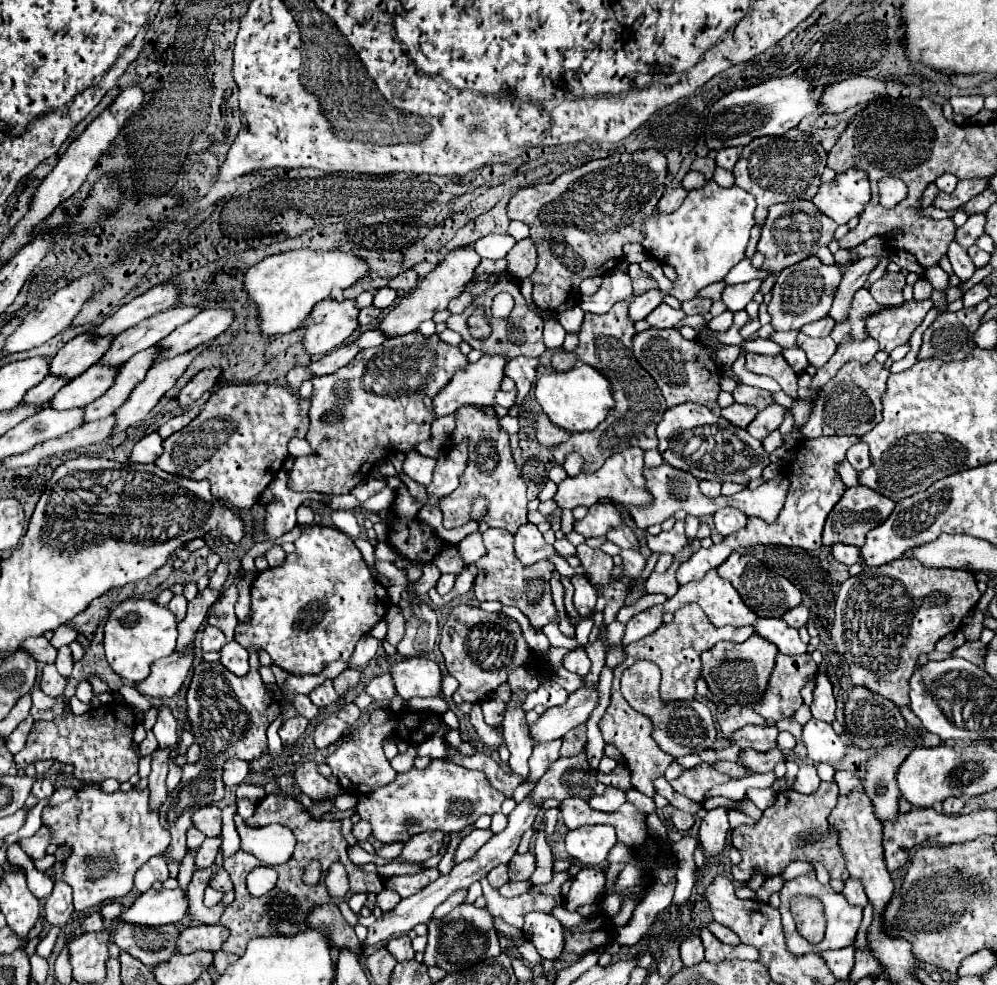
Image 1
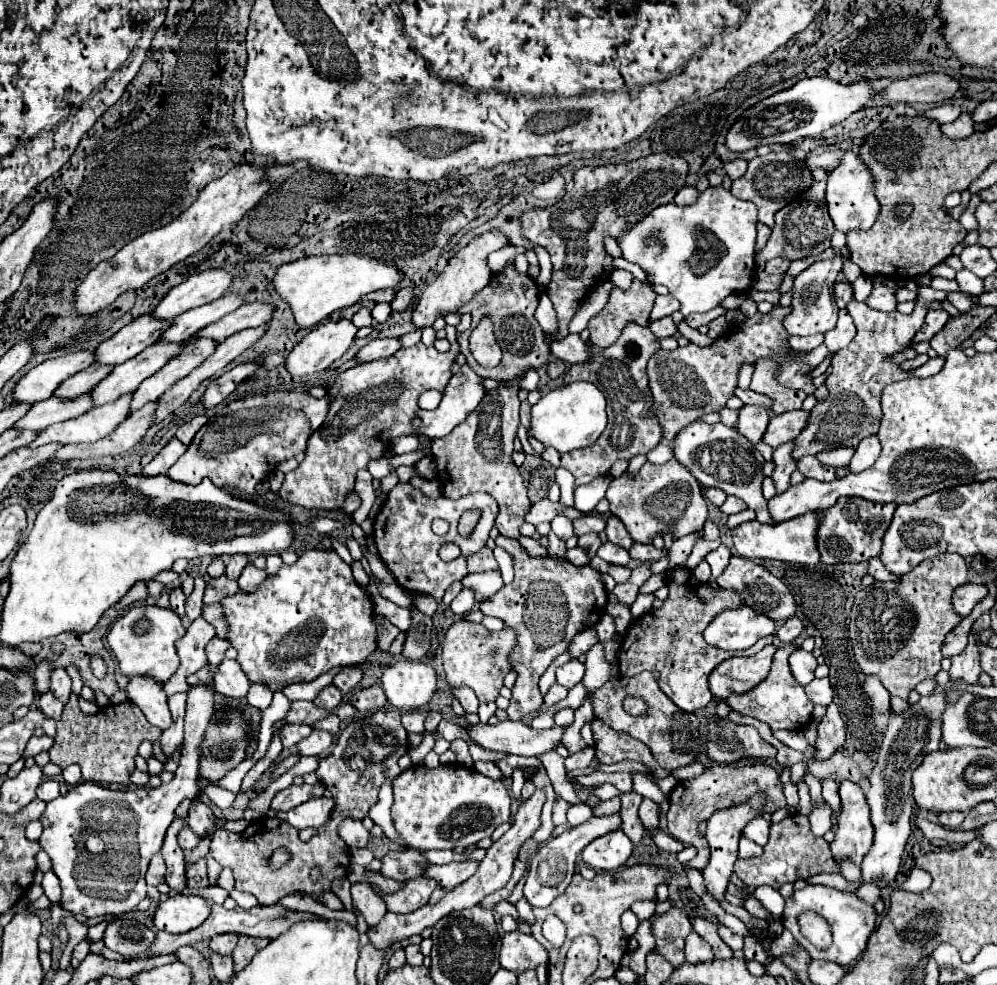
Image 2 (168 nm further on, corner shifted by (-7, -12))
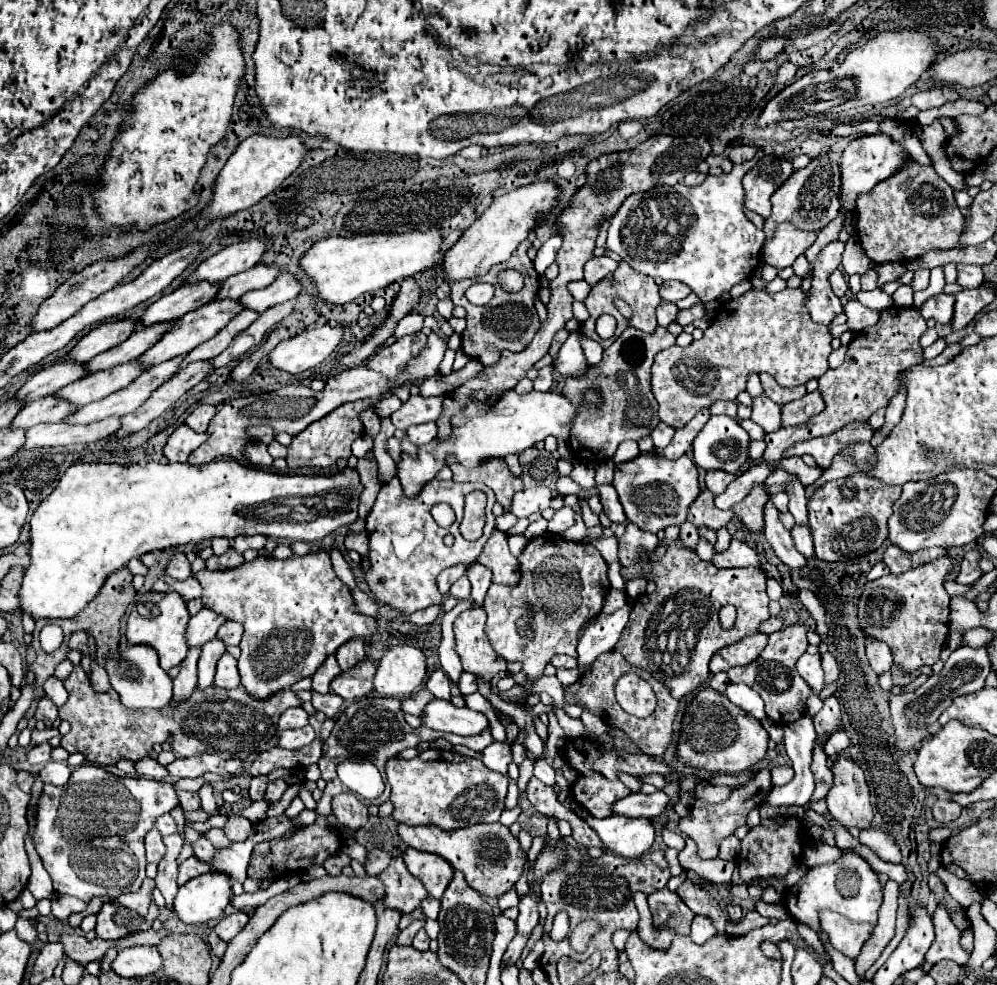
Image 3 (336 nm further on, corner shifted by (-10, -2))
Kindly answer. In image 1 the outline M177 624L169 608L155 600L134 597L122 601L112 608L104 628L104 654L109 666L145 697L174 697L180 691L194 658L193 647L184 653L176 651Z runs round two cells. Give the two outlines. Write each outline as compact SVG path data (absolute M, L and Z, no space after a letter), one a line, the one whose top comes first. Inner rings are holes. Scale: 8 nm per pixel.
M134 597L112 608L104 628L104 654L113 671L132 685L147 678L151 665L158 659L169 657L176 651L178 621L169 608L155 600Z
M193 647L184 653L175 651L169 657L154 661L147 678L133 686L145 697L155 699L174 697L180 691L191 669L193 658Z

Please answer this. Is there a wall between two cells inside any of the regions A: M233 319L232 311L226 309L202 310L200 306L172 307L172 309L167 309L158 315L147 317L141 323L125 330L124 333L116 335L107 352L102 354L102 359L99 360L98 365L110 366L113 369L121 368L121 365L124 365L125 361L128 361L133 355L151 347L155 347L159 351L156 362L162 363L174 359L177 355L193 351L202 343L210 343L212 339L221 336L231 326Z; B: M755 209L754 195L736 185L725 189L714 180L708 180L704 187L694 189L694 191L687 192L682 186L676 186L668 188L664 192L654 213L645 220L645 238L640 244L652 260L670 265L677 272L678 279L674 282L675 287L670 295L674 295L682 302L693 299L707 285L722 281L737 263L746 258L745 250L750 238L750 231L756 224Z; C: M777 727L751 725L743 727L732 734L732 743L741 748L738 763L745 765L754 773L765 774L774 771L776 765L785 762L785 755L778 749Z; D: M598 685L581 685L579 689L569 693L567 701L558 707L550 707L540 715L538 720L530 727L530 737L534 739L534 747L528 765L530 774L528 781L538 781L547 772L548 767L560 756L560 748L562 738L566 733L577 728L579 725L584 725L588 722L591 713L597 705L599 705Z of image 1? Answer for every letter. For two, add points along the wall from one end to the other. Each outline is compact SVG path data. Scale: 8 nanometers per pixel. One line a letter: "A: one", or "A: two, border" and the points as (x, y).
A: two, border (202, 310), (177, 326), (154, 346)
B: two, border (688, 192), (674, 211), (659, 213), (655, 210)
C: two, border (777, 748), (770, 748), (764, 752), (749, 747), (742, 750)
D: two, border (561, 738), (547, 741), (534, 744)

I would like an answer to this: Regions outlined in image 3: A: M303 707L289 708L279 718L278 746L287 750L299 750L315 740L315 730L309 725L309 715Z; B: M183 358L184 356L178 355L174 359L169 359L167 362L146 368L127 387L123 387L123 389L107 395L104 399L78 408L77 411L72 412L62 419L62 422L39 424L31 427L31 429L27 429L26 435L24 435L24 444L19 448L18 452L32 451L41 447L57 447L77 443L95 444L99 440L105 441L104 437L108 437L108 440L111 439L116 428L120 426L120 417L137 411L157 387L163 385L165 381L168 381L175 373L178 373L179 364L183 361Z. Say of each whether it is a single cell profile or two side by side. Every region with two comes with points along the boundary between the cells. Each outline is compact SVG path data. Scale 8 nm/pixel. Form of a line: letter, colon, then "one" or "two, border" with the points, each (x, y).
A: two, border (308, 724), (299, 728), (278, 730)
B: two, border (119, 418), (114, 415), (89, 424), (72, 425), (61, 422)

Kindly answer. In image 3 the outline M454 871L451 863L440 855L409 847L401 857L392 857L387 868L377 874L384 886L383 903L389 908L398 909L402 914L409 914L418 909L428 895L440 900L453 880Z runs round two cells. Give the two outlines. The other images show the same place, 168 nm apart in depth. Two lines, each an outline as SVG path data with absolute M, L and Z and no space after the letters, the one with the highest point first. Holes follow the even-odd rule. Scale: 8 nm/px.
M412 847L407 848L402 857L408 871L424 883L428 895L440 900L453 880L455 868L451 863L440 855L418 851Z
M402 856L392 857L391 863L377 877L384 886L383 903L389 908L398 909L402 914L418 909L428 896L424 883L408 871Z

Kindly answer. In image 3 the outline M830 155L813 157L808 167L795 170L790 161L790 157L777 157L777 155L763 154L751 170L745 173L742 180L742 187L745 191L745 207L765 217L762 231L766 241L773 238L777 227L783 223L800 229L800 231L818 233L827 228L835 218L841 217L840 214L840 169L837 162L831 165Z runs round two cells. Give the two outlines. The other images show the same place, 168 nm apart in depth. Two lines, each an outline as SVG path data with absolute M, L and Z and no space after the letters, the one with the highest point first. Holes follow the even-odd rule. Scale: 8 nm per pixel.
M763 154L752 169L745 173L742 180L746 209L765 219L770 217L772 196L794 172L790 157L786 159L774 154Z
M830 155L813 157L808 167L795 170L794 175L783 183L772 196L772 212L771 216L764 220L762 231L766 237L766 241L773 238L777 227L783 223L789 223L791 226L800 229L800 231L818 233L827 228L835 218L841 217L840 214L840 169L837 162L831 165L832 159Z

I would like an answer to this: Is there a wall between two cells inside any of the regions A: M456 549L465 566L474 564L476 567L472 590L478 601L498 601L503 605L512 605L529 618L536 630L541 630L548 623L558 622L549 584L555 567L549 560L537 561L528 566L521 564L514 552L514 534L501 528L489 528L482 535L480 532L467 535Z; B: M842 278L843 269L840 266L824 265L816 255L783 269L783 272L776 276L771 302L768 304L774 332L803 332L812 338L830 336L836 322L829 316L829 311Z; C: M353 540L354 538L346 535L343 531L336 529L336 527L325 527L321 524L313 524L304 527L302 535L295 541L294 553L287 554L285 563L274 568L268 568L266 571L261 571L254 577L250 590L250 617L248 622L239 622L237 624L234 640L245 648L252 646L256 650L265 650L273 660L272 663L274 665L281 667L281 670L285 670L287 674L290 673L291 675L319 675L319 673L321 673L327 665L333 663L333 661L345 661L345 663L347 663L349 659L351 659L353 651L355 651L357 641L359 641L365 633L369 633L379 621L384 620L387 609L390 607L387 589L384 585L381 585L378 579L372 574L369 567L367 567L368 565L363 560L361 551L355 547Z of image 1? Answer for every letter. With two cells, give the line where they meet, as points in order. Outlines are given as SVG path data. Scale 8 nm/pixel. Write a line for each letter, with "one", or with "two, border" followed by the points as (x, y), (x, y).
A: two, border (482, 535), (485, 552), (473, 563)
B: two, border (828, 315), (806, 323), (800, 331)
C: one

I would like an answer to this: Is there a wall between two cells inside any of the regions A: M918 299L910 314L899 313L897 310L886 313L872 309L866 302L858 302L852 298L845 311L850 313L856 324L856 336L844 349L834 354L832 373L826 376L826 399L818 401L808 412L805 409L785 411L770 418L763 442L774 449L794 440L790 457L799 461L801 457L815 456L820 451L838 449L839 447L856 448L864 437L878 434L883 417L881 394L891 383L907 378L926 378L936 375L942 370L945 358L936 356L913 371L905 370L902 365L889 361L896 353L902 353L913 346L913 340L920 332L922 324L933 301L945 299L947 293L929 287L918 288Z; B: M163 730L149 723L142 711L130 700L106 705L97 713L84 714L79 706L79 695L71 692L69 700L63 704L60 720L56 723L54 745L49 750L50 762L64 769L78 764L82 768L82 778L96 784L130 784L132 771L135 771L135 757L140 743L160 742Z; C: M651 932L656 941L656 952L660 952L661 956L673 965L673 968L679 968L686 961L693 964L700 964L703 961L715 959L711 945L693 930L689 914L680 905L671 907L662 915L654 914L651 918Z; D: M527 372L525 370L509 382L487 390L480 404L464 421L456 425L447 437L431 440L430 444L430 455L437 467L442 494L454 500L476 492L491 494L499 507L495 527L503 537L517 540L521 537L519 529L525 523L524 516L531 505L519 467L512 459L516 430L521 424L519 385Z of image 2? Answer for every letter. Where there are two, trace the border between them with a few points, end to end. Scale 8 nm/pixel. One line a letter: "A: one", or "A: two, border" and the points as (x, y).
A: two, border (810, 412), (807, 424), (795, 439)
B: one
C: two, border (693, 930), (684, 939), (684, 957), (686, 960)
D: one

